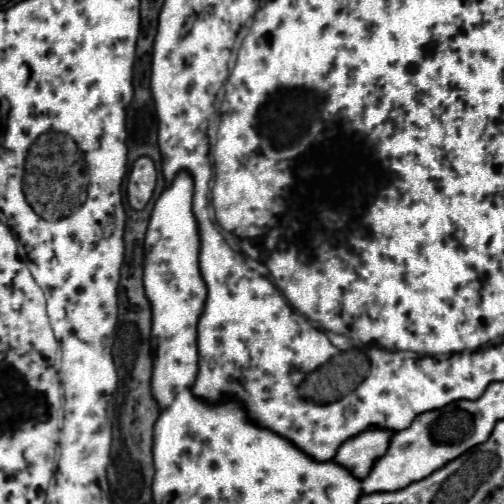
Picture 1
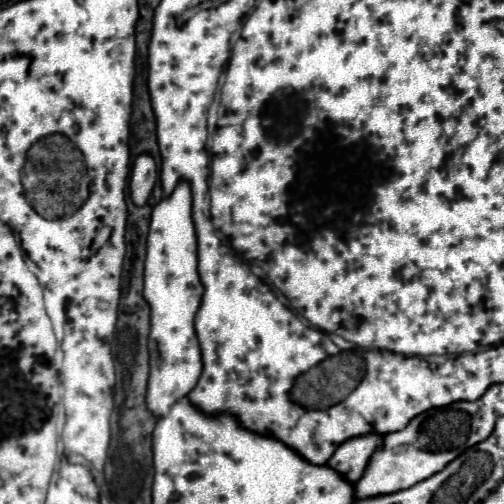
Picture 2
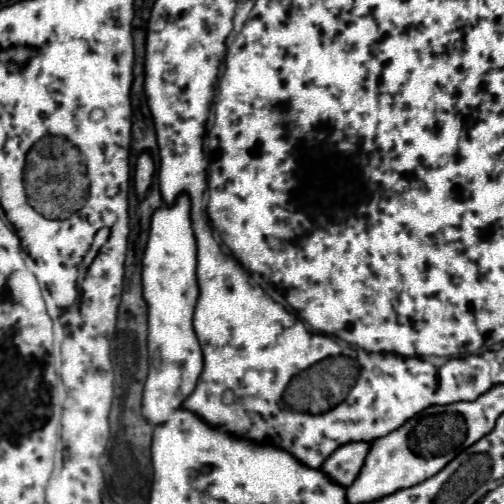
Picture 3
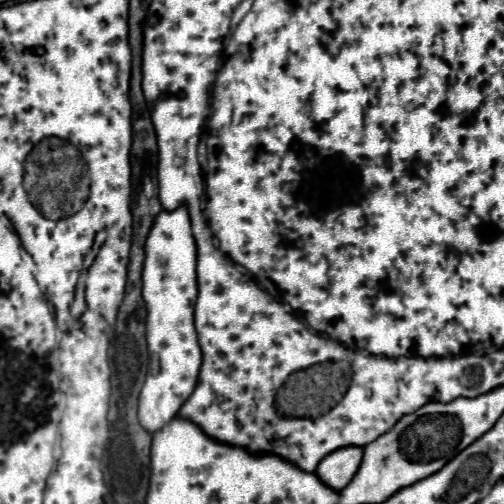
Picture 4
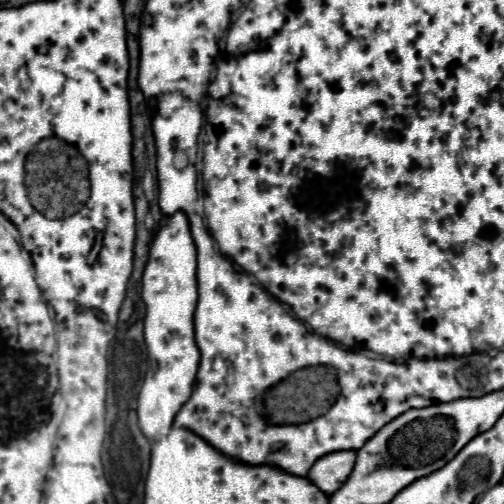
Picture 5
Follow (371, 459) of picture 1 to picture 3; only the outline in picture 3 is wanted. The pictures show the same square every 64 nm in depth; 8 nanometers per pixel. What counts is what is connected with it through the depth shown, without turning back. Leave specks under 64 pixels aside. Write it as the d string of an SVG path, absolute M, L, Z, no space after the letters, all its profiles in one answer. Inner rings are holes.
M348 442L340 446L324 464L322 470L338 484L350 486L360 474L366 454L370 452L370 442Z

